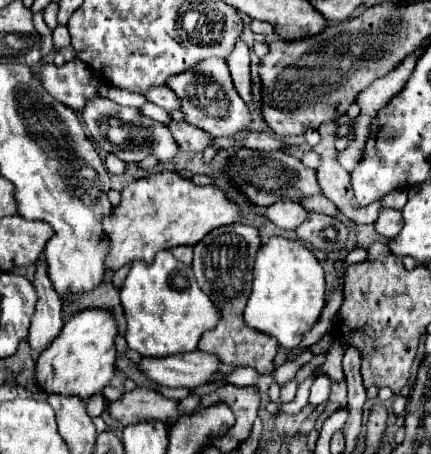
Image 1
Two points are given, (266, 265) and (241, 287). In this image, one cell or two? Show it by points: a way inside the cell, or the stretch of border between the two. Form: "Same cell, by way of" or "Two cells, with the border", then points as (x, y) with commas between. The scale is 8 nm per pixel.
Two cells, with the border (264, 241), (261, 250), (257, 253), (253, 269), (252, 291), (244, 310), (244, 318), (245, 323), (249, 327), (273, 335), (280, 346)

